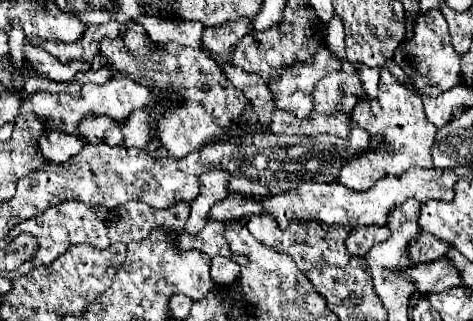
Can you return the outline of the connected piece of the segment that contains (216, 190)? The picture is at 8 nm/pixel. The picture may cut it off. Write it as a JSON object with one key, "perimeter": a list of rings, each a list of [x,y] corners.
{"perimeter":[[[206,172],[200,176],[200,194],[192,200],[190,218],[180,232],[196,234],[206,226],[210,208],[228,196],[226,180],[228,180],[226,172]]]}

